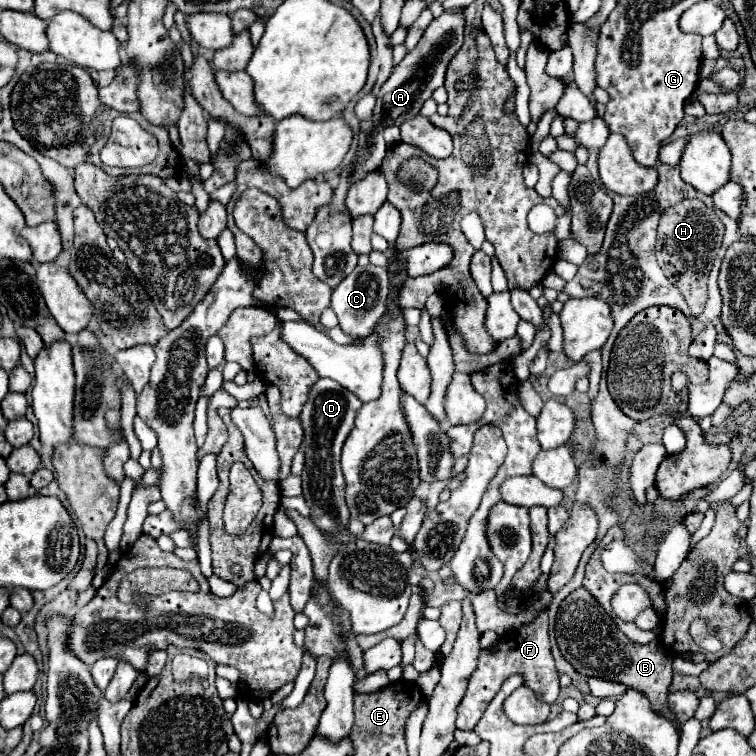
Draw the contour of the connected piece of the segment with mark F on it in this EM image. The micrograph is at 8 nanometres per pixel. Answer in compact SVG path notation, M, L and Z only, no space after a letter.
M546 610L534 622L516 628L516 634L504 636L496 646L486 648L486 650L480 652L478 666L472 672L472 676L468 680L466 694L464 694L464 698L462 698L462 702L458 704L458 710L456 710L458 712L458 724L456 726L462 728L462 730L472 730L478 724L480 716L484 714L486 704L490 704L490 700L498 694L502 682L510 674L516 674L516 672L522 672L524 686L534 690L538 700L542 700L546 704L556 702L556 698L558 698L558 670L556 670L554 658L552 658L549 640L549 618Z

